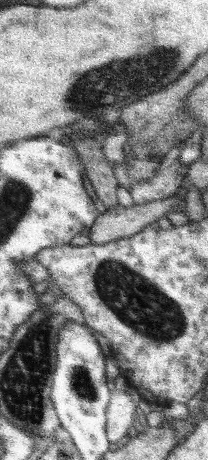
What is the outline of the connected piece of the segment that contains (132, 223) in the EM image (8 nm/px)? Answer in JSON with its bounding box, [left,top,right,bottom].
[90,193,178,244]

